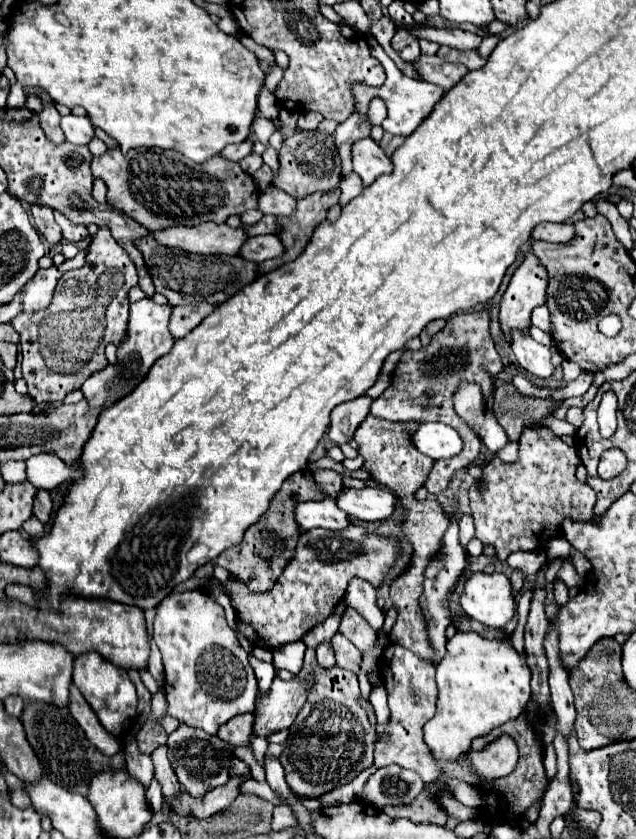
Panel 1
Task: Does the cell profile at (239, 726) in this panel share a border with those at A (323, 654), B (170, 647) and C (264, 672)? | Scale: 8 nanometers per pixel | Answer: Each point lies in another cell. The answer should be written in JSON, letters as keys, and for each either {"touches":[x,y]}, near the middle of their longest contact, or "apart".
{"A":"apart","B":{"touches":[232,717]},"C":"apart"}

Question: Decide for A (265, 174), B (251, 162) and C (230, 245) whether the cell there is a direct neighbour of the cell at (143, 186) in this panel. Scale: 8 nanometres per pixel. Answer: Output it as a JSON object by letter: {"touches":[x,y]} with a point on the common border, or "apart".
{"A":{"touches":[255,183]},"B":{"touches":[243,169]},"C":{"touches":[187,225]}}

